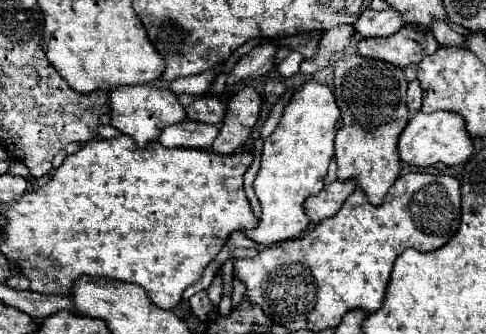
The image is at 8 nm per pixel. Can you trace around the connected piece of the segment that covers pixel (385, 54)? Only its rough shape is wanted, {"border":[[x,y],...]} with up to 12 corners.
{"border":[[402,27],[362,39],[358,53],[400,69],[438,49],[432,33]]}

